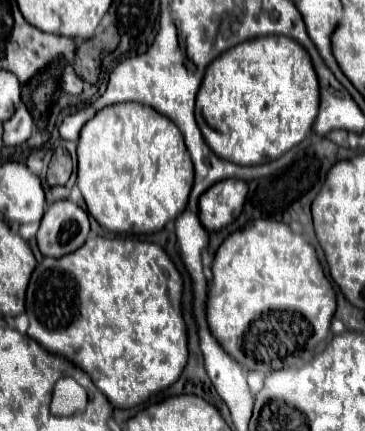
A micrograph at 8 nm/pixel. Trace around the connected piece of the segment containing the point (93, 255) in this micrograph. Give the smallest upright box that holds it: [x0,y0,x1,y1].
[26,237,188,407]

